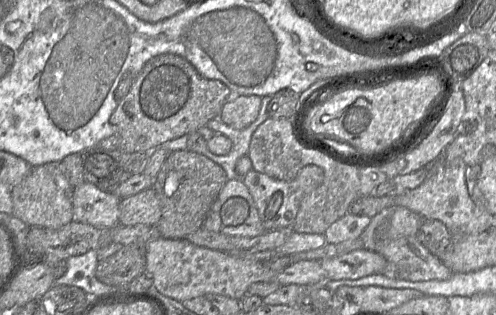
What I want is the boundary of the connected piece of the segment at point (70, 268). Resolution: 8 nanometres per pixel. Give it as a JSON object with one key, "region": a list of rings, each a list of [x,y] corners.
{"region":[[[97,249],[89,250],[81,255],[71,256],[66,260],[66,262],[67,272],[62,277],[56,279],[56,284],[79,287],[86,293],[93,294],[98,298],[104,296],[110,291],[124,289],[107,285],[96,277],[96,267],[99,262],[97,258]]]}

